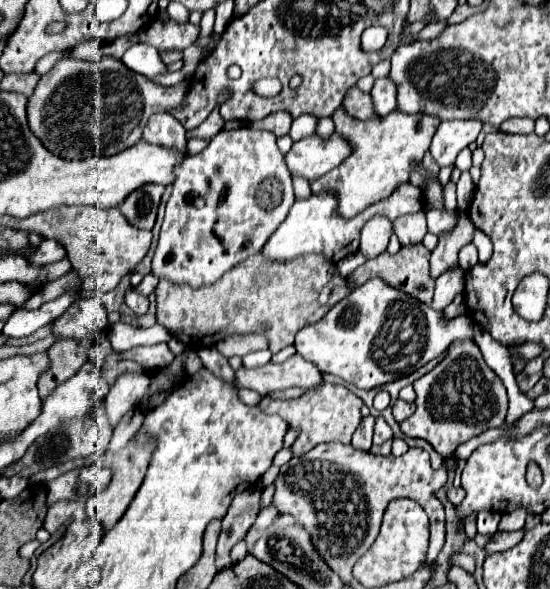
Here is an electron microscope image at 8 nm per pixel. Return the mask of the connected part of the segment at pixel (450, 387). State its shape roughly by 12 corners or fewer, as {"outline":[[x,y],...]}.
{"outline":[[473,340],[413,382],[405,436],[443,458],[497,428],[507,390]]}

